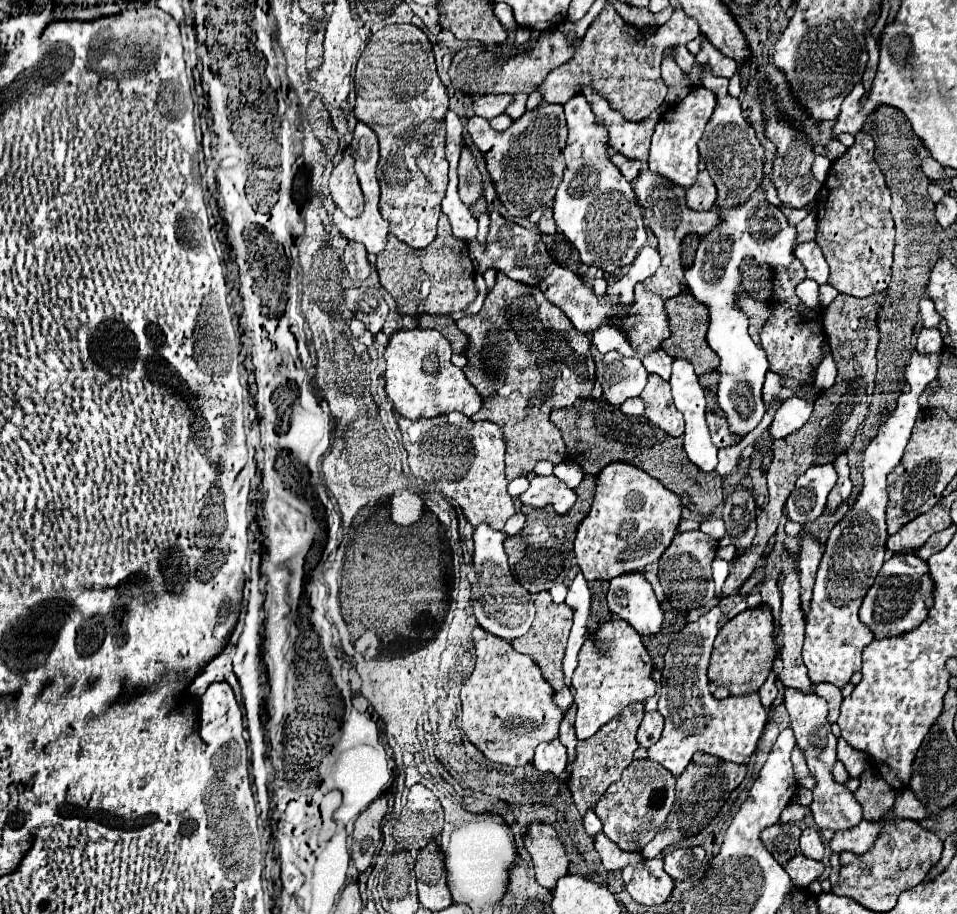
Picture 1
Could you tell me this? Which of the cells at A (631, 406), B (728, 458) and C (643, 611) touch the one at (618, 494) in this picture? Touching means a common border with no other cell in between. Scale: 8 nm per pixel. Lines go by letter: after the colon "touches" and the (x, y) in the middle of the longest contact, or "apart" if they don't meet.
A: apart
B: apart
C: touches (625, 573)

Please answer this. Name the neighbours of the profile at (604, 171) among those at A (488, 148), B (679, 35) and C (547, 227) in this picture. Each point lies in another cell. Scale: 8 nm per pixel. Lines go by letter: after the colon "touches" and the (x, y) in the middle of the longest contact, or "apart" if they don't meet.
A: touches (563, 152)
B: touches (570, 98)
C: touches (552, 218)

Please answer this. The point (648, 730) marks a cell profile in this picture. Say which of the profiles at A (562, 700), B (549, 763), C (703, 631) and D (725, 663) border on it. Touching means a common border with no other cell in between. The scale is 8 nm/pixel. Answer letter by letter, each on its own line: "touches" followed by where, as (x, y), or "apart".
A: apart
B: apart
C: touches (662, 729)
D: apart

